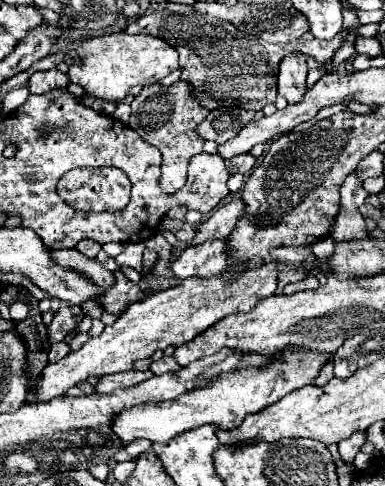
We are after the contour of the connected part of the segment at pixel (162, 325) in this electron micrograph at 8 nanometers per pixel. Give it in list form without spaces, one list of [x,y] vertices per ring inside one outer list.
[[[276,246],[276,250],[272,250],[270,262],[260,262],[260,258],[252,258],[252,262],[248,262],[248,266],[240,270],[240,274],[232,274],[228,282],[224,282],[220,274],[212,278],[186,278],[174,288],[156,292],[142,302],[130,304],[112,326],[104,328],[100,338],[90,338],[80,350],[70,352],[54,364],[48,364],[42,370],[36,386],[26,392],[24,404],[48,402],[50,398],[64,396],[72,386],[88,380],[90,376],[102,378],[106,374],[128,372],[134,368],[136,360],[150,358],[156,350],[166,350],[168,346],[178,346],[192,340],[196,334],[204,332],[226,314],[248,312],[258,298],[266,298],[276,292],[276,266],[304,266],[308,258],[314,258],[310,246]]]

